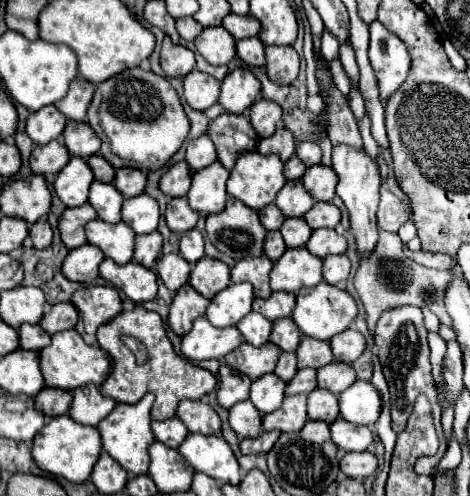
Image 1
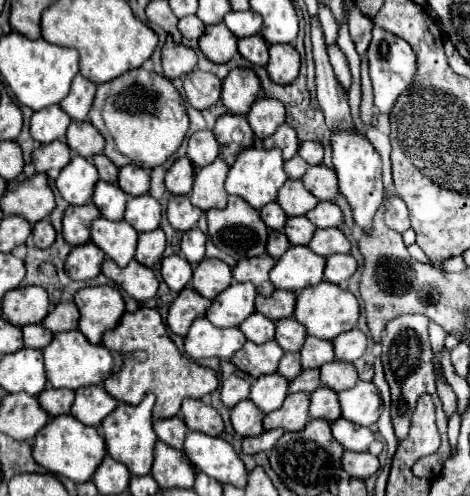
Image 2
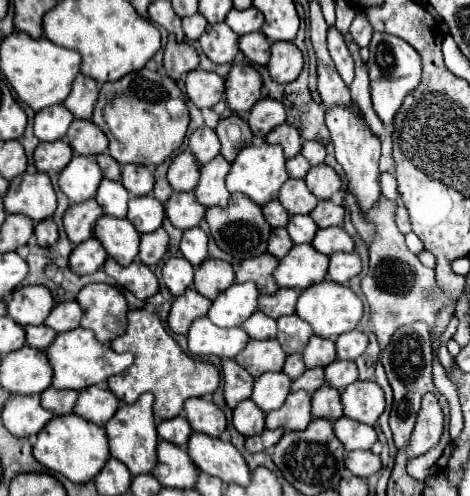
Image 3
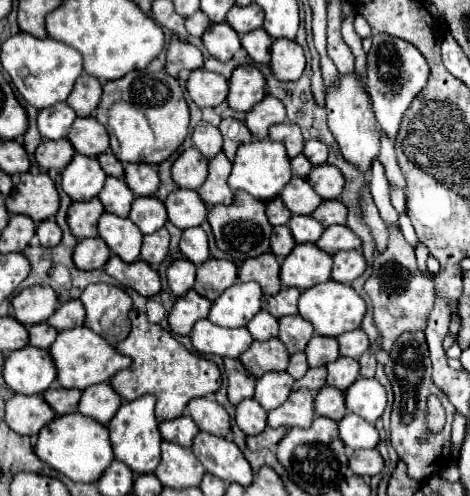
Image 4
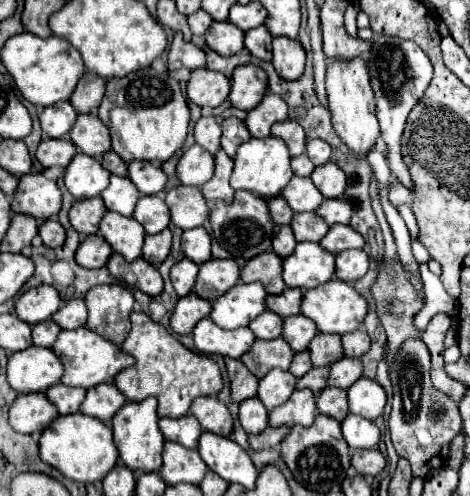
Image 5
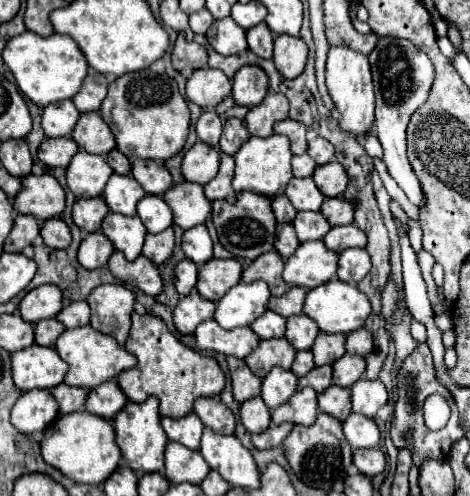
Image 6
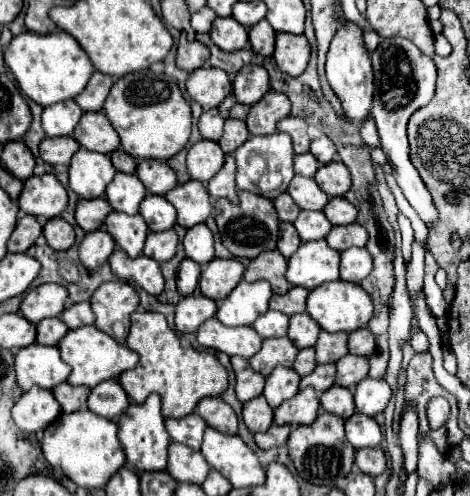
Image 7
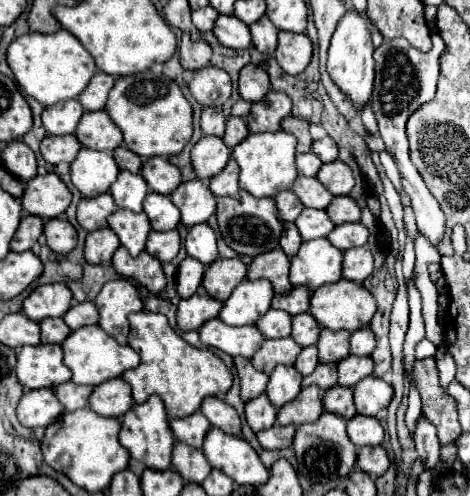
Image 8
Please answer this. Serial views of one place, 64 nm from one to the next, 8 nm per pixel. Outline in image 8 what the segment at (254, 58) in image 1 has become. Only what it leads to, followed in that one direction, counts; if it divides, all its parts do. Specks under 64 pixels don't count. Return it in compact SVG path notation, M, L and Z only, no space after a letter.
M262 16L256 24L250 26L250 34L252 34L252 44L256 50L264 54L274 54L278 44L278 30L274 24L270 24L266 16Z

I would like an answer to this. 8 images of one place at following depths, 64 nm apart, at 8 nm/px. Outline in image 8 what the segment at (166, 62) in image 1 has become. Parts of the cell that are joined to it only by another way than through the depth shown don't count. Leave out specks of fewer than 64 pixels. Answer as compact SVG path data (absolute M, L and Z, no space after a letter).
M184 32L182 40L180 40L180 64L184 70L198 70L208 66L206 62L210 62L212 56L212 48L204 42L204 40L190 40L190 34Z

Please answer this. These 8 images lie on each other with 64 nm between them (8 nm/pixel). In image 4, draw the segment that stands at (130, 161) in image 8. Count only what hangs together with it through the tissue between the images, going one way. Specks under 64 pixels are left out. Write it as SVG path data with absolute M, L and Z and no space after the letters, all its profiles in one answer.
M112 152L100 154L100 156L98 156L98 162L100 162L102 170L104 170L108 176L114 176L114 178L122 180L122 176L124 176L124 166L114 158Z

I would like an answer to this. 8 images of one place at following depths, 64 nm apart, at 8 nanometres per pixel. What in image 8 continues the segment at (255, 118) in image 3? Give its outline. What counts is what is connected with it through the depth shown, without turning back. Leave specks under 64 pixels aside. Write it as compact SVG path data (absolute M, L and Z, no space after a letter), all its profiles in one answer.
M270 90L264 100L252 104L252 110L246 118L250 132L278 132L280 122L290 114L292 102L284 92Z

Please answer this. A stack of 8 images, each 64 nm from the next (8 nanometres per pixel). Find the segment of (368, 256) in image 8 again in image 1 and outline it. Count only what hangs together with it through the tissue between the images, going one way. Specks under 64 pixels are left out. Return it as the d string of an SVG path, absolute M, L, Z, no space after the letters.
M346 254L324 258L322 276L328 284L340 284L348 278L348 274L350 274L350 260L346 258Z

